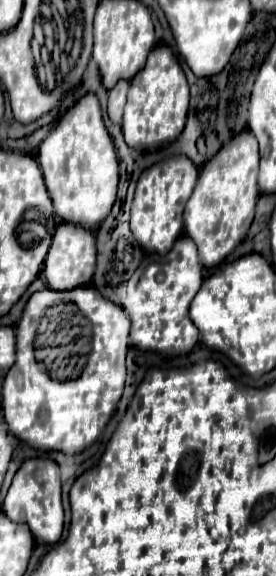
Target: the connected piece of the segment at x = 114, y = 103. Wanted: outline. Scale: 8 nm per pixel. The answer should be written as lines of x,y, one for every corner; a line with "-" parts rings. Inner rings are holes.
120,81
116,89
108,93
108,117
114,125
122,123
122,109
126,103
126,91
128,91
128,81

